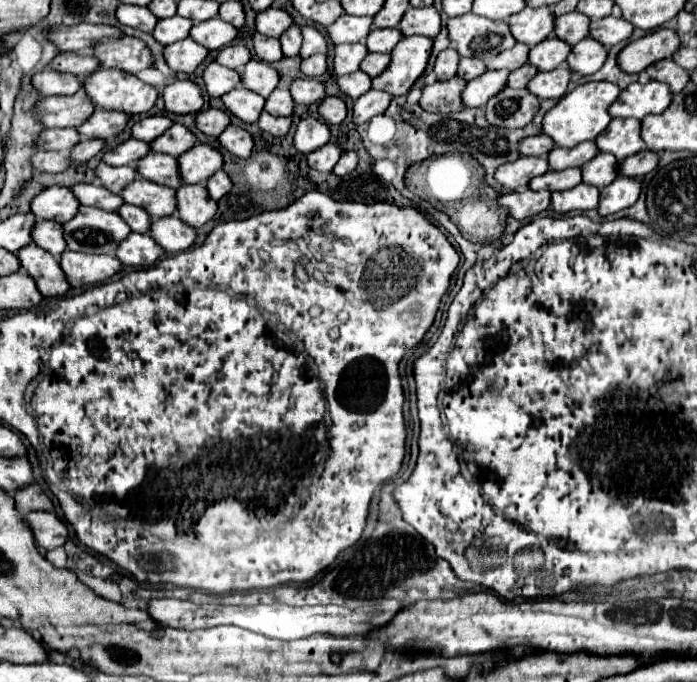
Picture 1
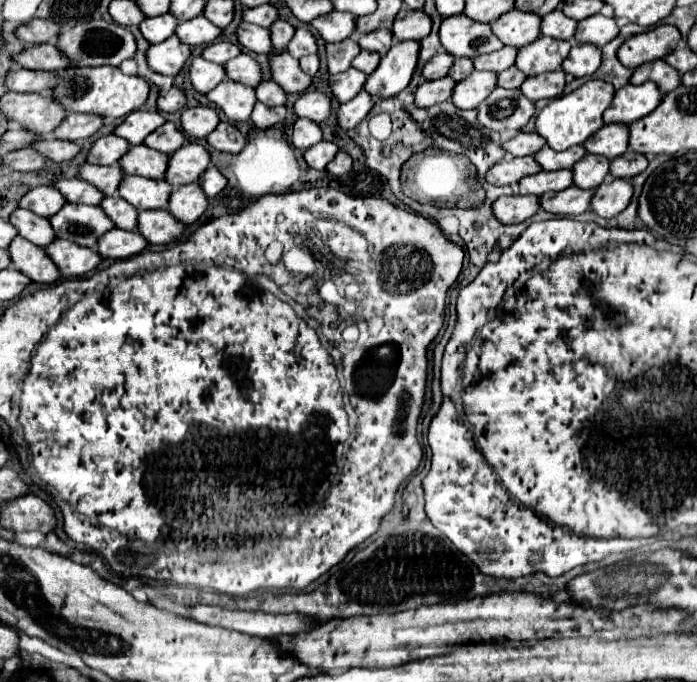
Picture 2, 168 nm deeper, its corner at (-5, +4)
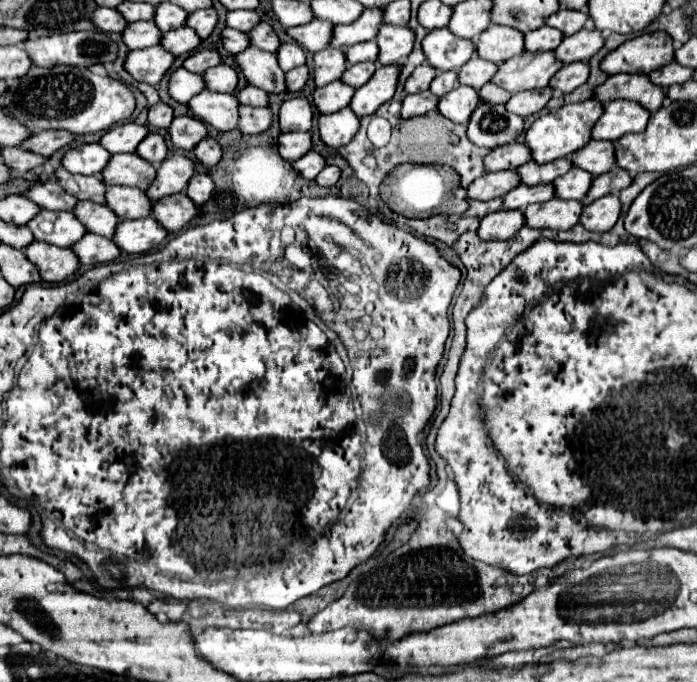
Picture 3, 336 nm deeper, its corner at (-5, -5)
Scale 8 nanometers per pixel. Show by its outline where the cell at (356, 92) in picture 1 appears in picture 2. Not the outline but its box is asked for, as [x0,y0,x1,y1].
[328,67,366,103]

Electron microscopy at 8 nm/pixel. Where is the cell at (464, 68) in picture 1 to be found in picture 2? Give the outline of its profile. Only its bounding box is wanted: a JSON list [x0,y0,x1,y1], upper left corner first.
[448,59,474,83]

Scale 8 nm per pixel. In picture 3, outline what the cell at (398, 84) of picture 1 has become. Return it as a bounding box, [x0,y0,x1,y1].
[350,64,402,118]

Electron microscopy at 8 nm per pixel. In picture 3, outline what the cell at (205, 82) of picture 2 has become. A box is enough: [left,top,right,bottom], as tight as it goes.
[170,68,204,104]

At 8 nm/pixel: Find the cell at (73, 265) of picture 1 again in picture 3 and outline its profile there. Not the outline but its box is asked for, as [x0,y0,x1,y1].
[26,242,80,284]

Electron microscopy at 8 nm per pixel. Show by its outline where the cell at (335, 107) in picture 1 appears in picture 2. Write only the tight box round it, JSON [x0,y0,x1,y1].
[292,91,330,123]

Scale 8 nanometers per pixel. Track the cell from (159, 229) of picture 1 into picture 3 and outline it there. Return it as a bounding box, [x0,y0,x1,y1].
[114,216,168,254]

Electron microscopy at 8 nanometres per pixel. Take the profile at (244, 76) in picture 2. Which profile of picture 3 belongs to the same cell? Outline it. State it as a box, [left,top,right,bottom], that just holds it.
[204,64,238,92]

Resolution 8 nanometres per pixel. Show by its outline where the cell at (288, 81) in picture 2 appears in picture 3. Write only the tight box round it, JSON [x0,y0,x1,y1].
[236,46,286,94]

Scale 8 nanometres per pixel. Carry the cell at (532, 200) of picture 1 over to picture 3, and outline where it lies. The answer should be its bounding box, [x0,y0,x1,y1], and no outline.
[478,210,524,240]

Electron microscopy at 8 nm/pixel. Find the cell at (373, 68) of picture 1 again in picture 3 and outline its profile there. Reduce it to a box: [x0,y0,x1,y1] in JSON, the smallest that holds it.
[342,62,376,88]

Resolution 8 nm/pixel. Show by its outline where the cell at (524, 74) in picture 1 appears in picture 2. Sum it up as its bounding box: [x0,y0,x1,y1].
[498,67,526,89]

